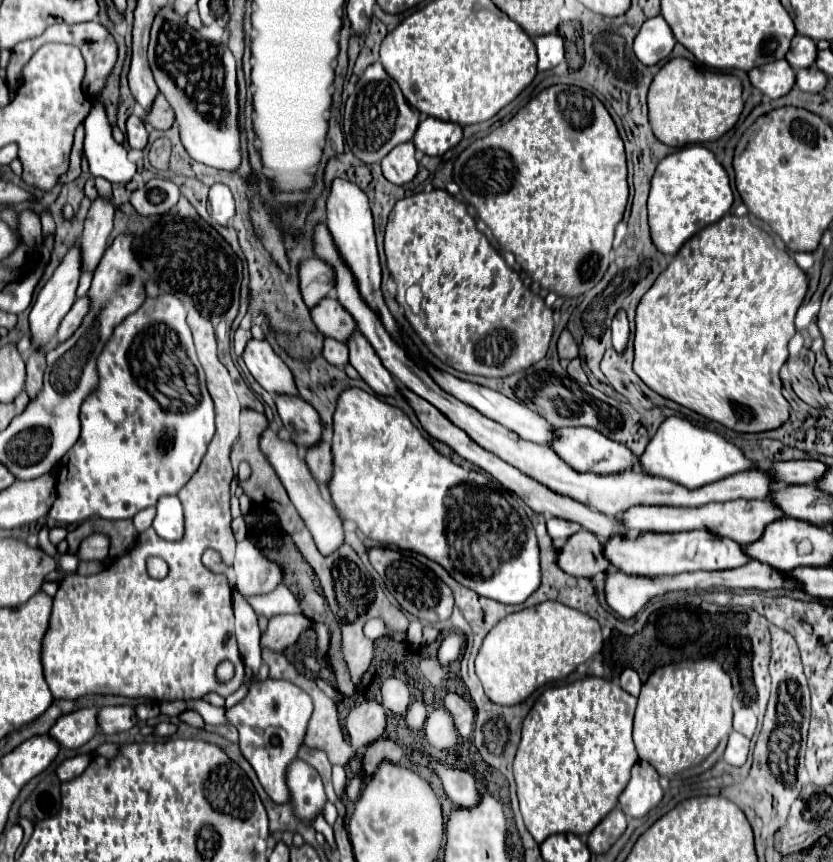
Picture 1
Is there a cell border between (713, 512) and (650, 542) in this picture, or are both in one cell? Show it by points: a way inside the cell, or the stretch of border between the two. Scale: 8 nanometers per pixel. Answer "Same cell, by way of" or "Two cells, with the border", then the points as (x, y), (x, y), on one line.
Two cells, with the border (632, 534), (645, 531), (679, 533), (706, 530), (716, 534), (718, 537), (732, 539), (732, 541), (739, 543), (741, 546)

